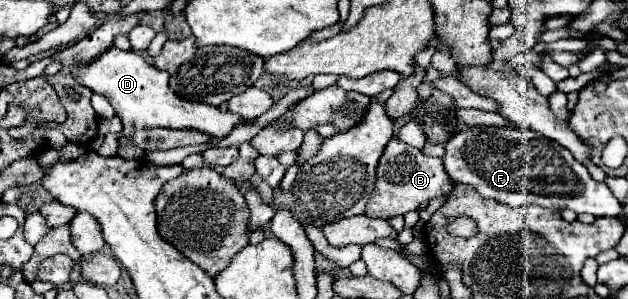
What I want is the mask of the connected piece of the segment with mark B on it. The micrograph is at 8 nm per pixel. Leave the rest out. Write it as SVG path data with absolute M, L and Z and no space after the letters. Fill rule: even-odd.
M392 139L384 155L380 157L378 171L376 171L376 191L374 199L370 199L366 207L366 215L376 219L390 219L398 215L406 215L408 211L420 211L422 205L436 197L448 199L454 189L452 179L444 171L444 163L438 157L428 157L420 149L406 145L398 139Z

